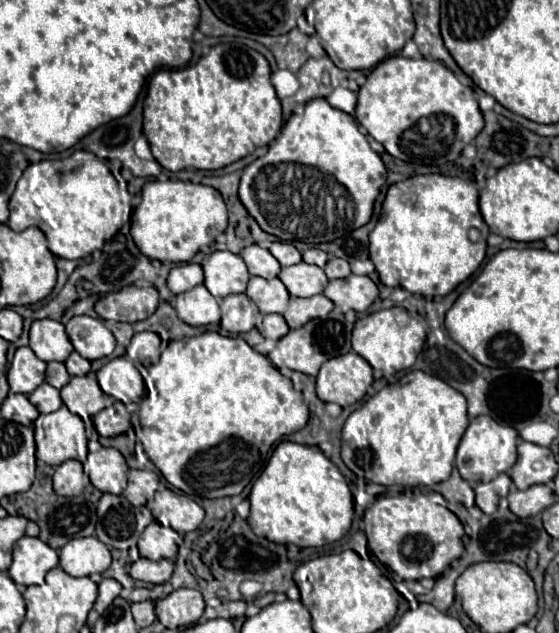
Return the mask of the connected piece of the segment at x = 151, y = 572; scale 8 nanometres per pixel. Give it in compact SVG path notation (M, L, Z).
M138 559L130 567L130 577L144 581L144 583L166 583L170 581L174 573L174 563L170 559L160 559L160 561L150 561L150 559Z

